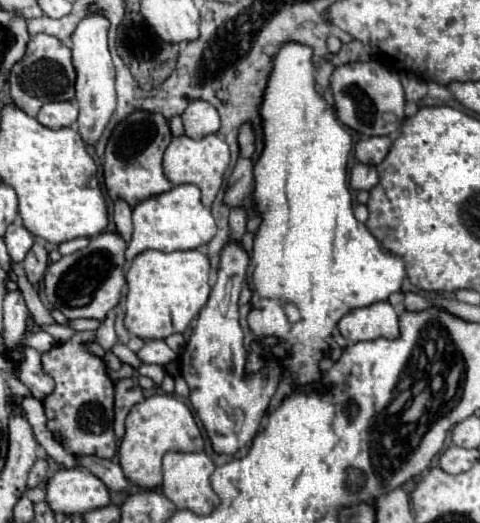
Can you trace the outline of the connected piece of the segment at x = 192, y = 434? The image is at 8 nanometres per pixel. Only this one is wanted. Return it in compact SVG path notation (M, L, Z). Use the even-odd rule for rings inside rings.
M159 391L137 403L125 421L125 437L119 447L119 463L125 477L143 487L155 489L161 485L161 457L167 451L203 451L203 437L193 419L193 413L180 397Z

